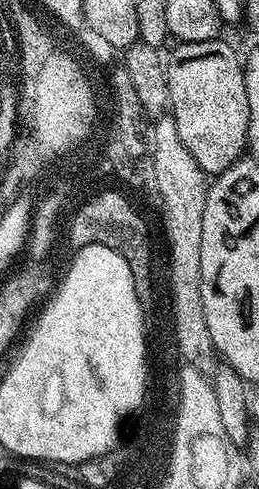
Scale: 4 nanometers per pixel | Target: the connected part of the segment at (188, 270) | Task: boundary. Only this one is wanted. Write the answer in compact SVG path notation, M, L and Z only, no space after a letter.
M165 114L150 128L152 172L156 175L156 192L164 207L164 232L168 235L168 252L172 255L171 287L183 288L192 300L200 293L200 255L202 254L202 214L206 210L209 181L178 138L178 126L171 114Z

